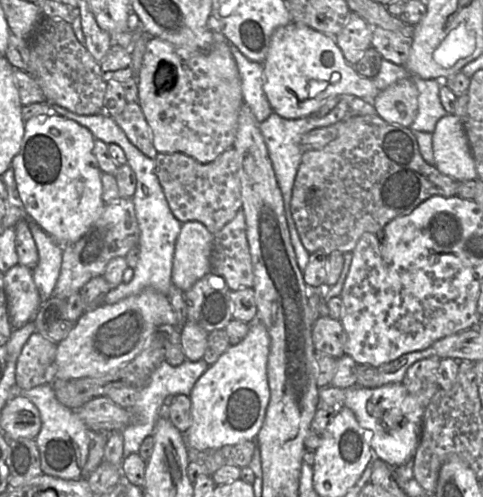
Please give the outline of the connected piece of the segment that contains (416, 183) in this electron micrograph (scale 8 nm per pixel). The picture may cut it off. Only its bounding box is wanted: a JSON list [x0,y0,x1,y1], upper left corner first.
[291,113,457,256]

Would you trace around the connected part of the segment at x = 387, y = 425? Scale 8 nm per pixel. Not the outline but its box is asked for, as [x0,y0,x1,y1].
[343,383,427,468]

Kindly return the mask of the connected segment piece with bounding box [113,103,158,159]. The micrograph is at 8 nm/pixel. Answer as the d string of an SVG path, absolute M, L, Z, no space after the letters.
M127 103L124 110L113 119L134 146L147 157L156 158L158 152L153 145L151 130L139 103Z

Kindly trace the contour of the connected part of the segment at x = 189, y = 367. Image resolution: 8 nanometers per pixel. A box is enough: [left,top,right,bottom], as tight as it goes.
[121,359,208,456]

